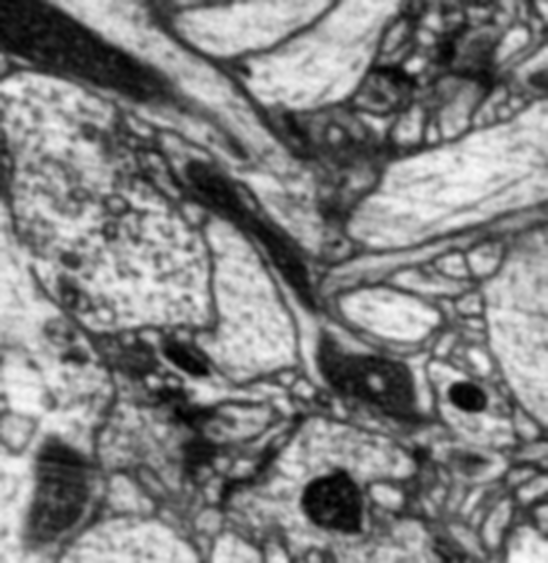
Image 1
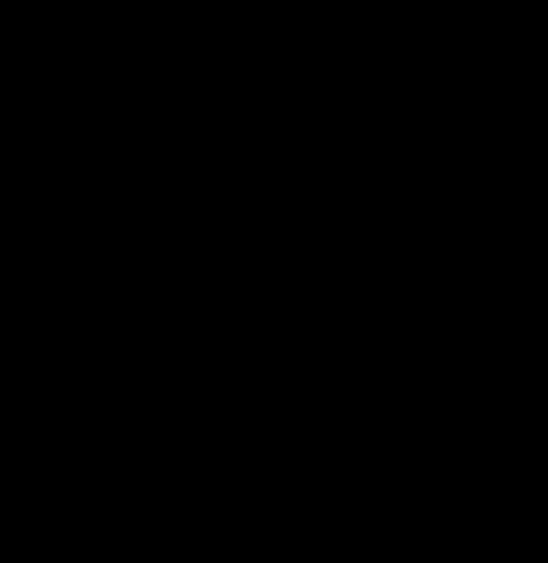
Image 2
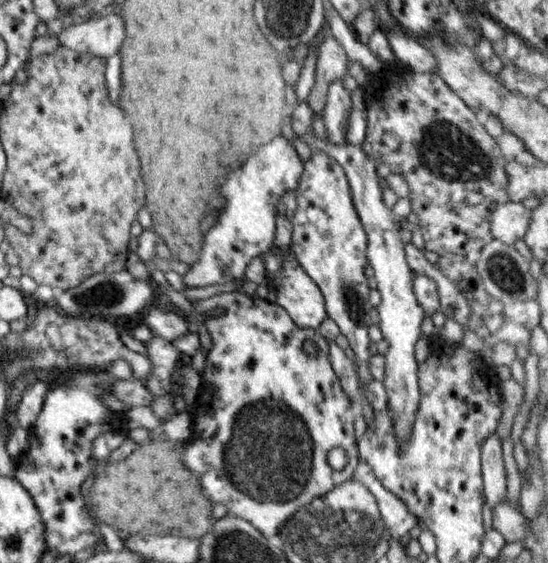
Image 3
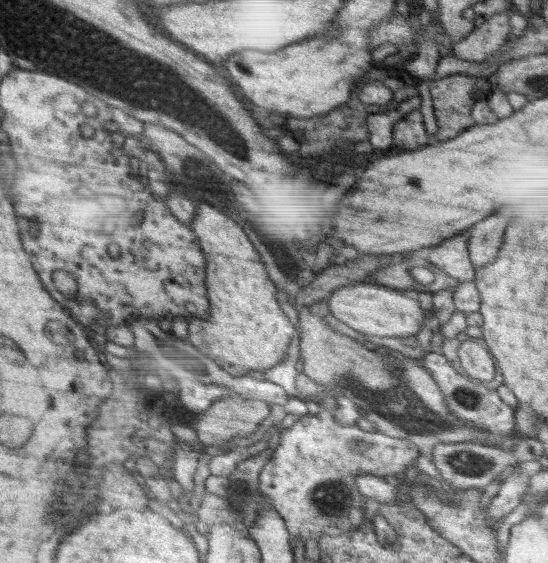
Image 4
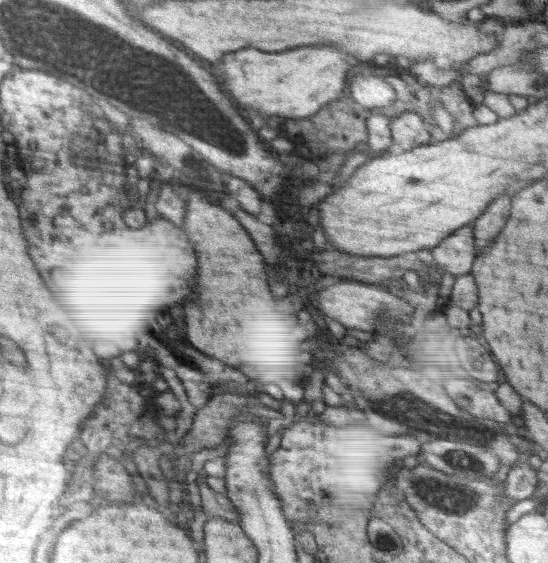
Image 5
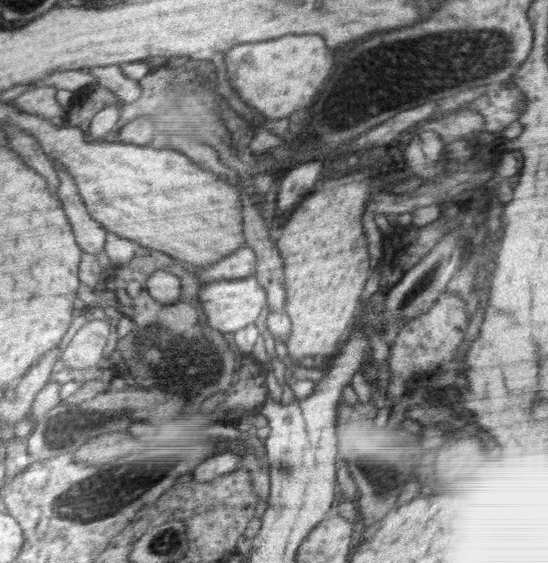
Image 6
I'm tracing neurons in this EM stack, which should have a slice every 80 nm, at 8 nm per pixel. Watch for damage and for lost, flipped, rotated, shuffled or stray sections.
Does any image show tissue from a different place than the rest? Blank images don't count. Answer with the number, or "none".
3

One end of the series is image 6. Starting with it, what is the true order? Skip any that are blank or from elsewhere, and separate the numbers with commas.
6, 5, 4, 1

